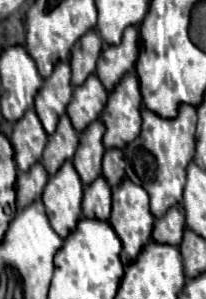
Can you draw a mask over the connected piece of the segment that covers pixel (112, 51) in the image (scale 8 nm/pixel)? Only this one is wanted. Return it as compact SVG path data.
M129 26L123 32L121 44L117 46L105 44L97 60L95 74L99 76L101 84L111 92L111 88L115 88L123 74L133 70L137 56L139 56L139 30L135 26Z

